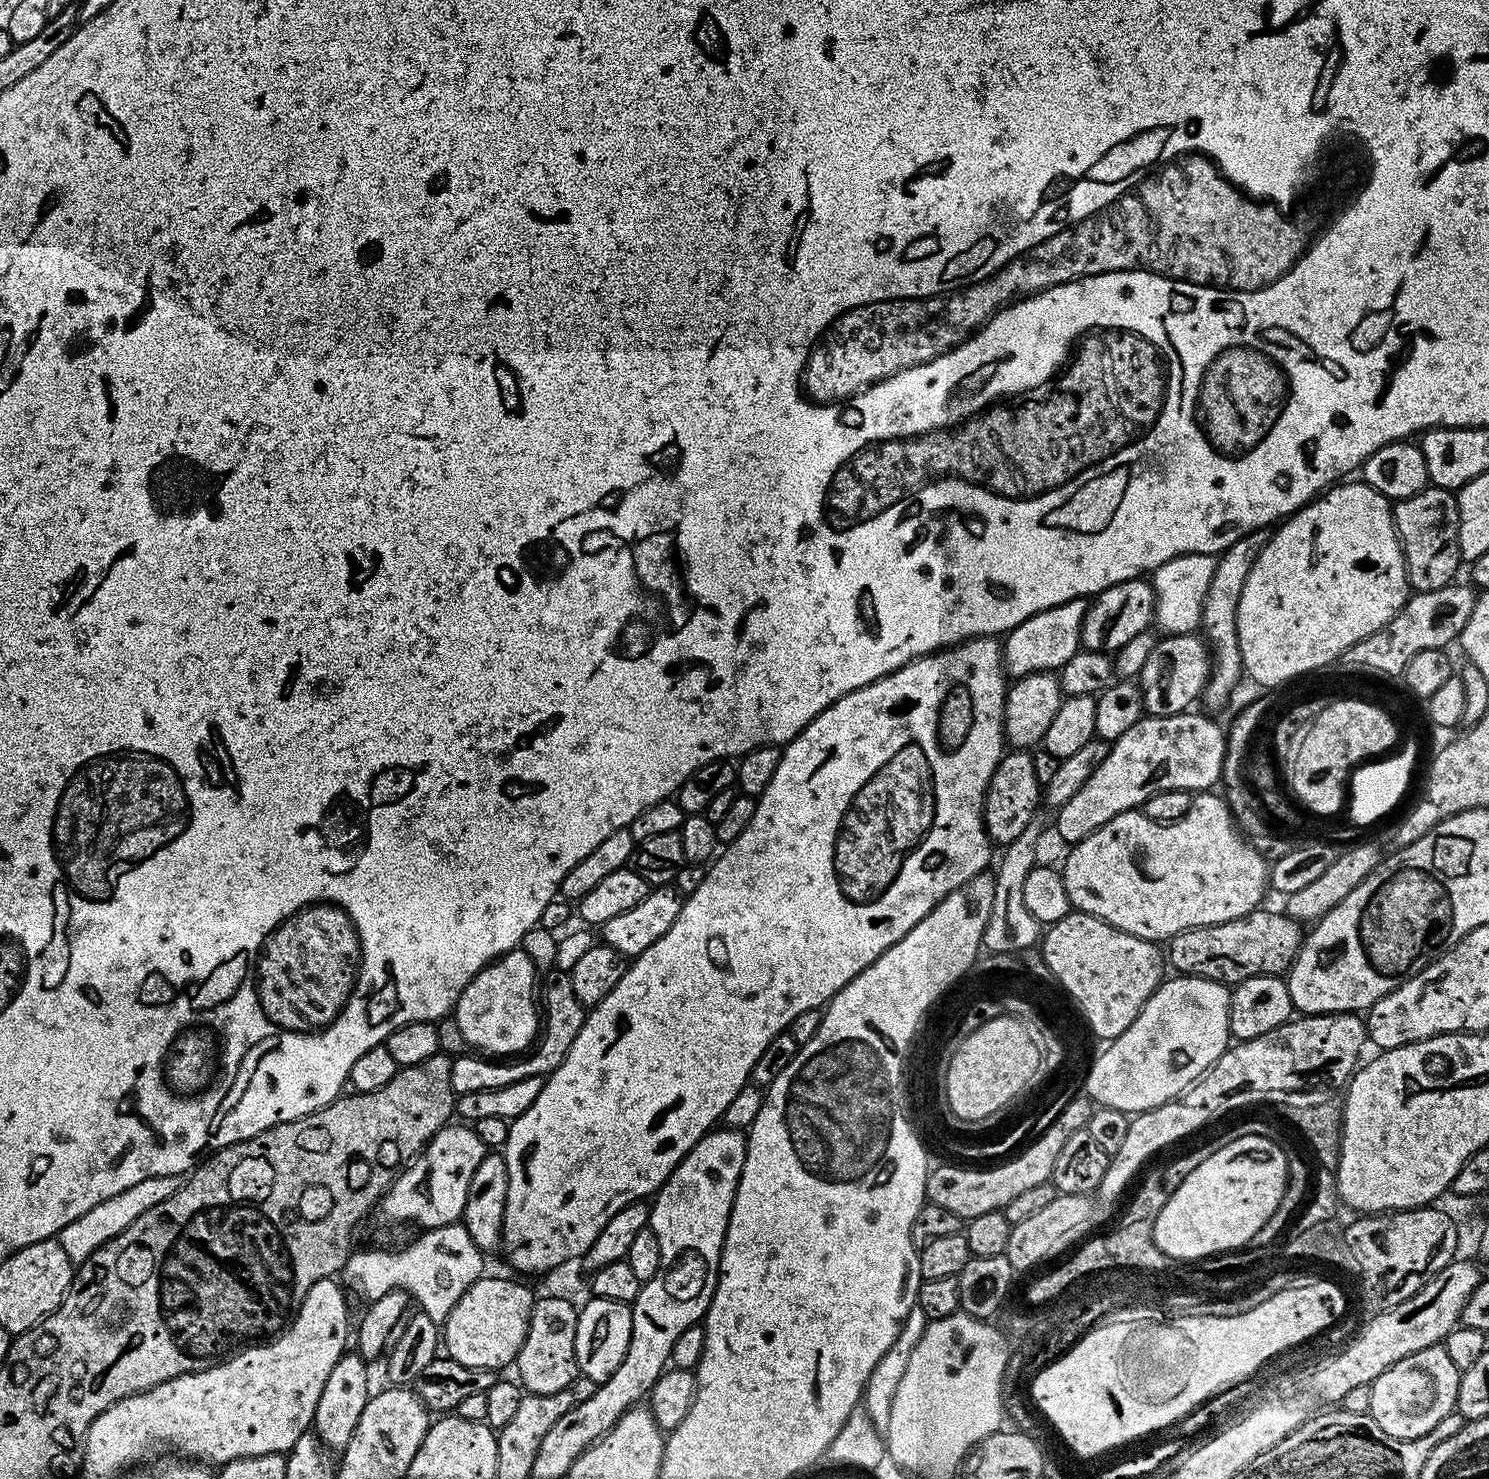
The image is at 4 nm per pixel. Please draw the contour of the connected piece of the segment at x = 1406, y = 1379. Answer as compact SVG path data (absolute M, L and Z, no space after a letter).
M1443 1343L1426 1346L1426 1350L1418 1350L1418 1354L1410 1354L1402 1358L1402 1362L1394 1362L1390 1370L1378 1374L1370 1390L1370 1410L1368 1415L1390 1434L1390 1438L1413 1440L1422 1438L1456 1411L1458 1386L1460 1385L1458 1366L1446 1354Z

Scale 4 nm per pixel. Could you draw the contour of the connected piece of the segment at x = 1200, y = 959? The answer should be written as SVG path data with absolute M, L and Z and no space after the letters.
M1257 910L1225 924L1191 928L1172 937L1166 944L1167 963L1171 967L1173 964L1177 973L1185 976L1205 976L1206 979L1216 980L1225 986L1235 986L1241 984L1246 978L1254 978L1255 976L1280 976L1287 973L1304 942L1305 933L1300 932L1301 921L1292 919L1283 911L1280 911L1281 913L1264 911Z

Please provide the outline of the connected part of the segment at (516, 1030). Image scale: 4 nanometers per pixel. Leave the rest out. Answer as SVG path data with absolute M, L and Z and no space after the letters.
M521 948L505 952L484 967L463 988L452 1012L467 1045L498 1058L527 1051L526 1048L533 1045L540 1030L540 1016L532 998L535 982L537 985L538 970L532 956Z

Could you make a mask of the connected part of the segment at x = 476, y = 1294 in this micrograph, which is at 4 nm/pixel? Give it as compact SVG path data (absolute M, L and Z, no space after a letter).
M490 1276L474 1282L474 1286L458 1298L454 1310L450 1310L442 1325L442 1348L448 1351L445 1352L447 1359L462 1366L501 1370L515 1361L522 1350L522 1342L526 1342L534 1295L516 1280Z

